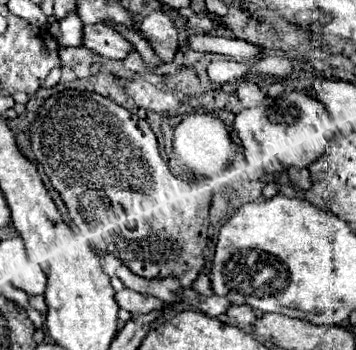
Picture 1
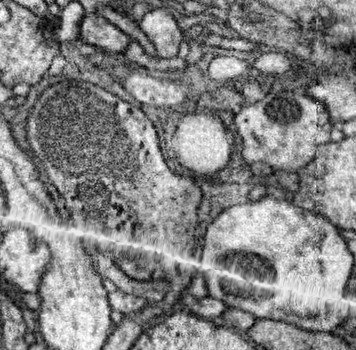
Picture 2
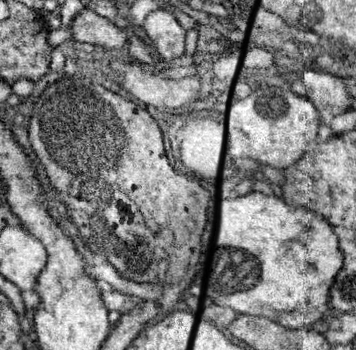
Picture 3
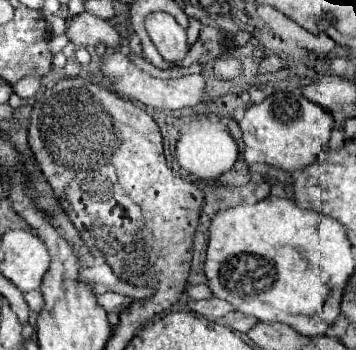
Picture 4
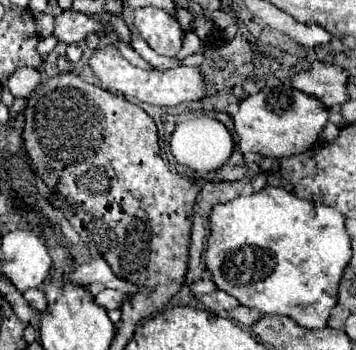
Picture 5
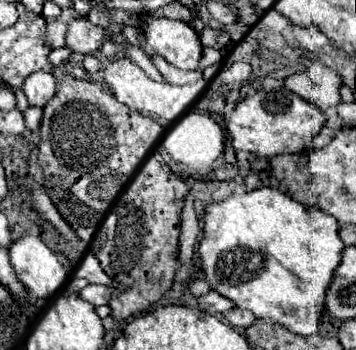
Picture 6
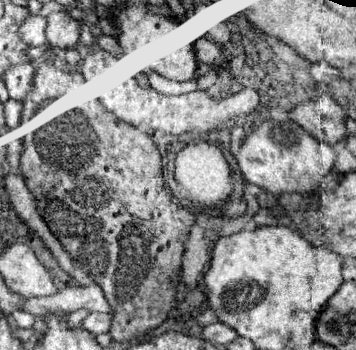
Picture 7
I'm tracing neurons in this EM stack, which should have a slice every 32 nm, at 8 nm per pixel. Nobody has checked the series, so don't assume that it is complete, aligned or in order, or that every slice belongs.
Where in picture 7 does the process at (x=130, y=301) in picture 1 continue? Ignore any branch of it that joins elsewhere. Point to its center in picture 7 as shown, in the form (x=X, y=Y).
(x=97, y=323)

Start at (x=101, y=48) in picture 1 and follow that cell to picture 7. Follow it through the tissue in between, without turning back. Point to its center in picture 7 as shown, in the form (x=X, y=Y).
(x=62, y=31)

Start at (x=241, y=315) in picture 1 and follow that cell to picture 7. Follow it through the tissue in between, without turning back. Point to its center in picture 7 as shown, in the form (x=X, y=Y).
(x=241, y=348)

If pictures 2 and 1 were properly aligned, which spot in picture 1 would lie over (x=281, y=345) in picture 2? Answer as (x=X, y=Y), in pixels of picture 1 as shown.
(x=289, y=341)

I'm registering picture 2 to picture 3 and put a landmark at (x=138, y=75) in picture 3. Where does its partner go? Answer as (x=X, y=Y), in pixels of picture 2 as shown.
(x=134, y=75)

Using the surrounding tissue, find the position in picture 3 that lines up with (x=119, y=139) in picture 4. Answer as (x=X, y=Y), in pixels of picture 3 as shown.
(x=120, y=138)

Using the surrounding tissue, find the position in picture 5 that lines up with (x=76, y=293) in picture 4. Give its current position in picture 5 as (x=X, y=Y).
(x=77, y=291)

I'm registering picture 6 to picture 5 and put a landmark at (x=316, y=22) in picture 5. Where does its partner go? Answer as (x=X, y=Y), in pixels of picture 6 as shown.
(x=314, y=25)

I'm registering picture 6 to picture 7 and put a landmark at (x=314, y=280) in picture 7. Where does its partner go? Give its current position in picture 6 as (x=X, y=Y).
(x=312, y=247)

